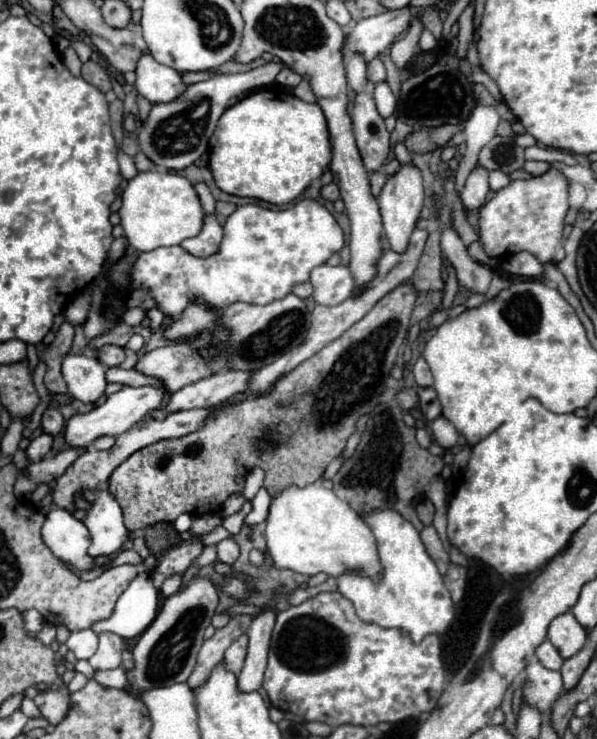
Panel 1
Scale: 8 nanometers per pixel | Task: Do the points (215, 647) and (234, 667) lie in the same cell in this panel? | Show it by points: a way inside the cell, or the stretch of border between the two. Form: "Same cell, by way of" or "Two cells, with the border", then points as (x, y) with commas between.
Two cells, with the border (223, 662), (225, 651), (242, 634), (246, 634)

